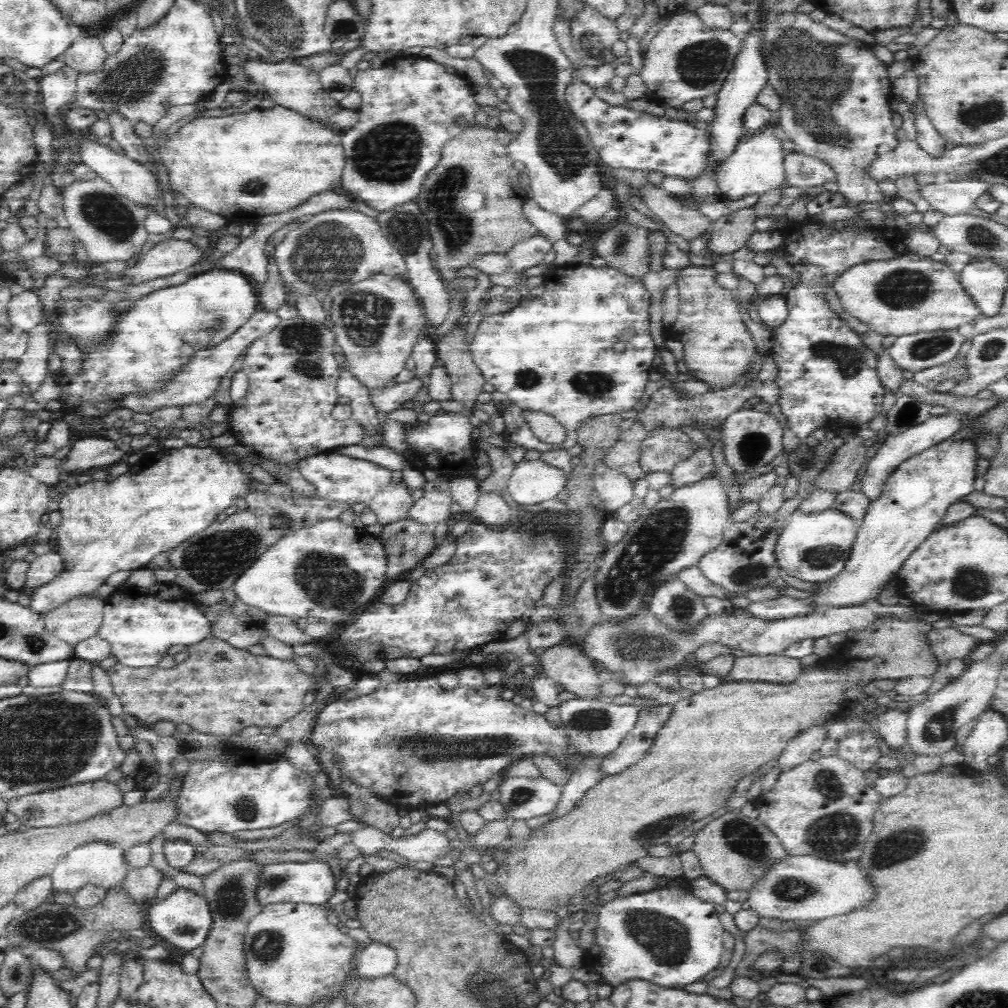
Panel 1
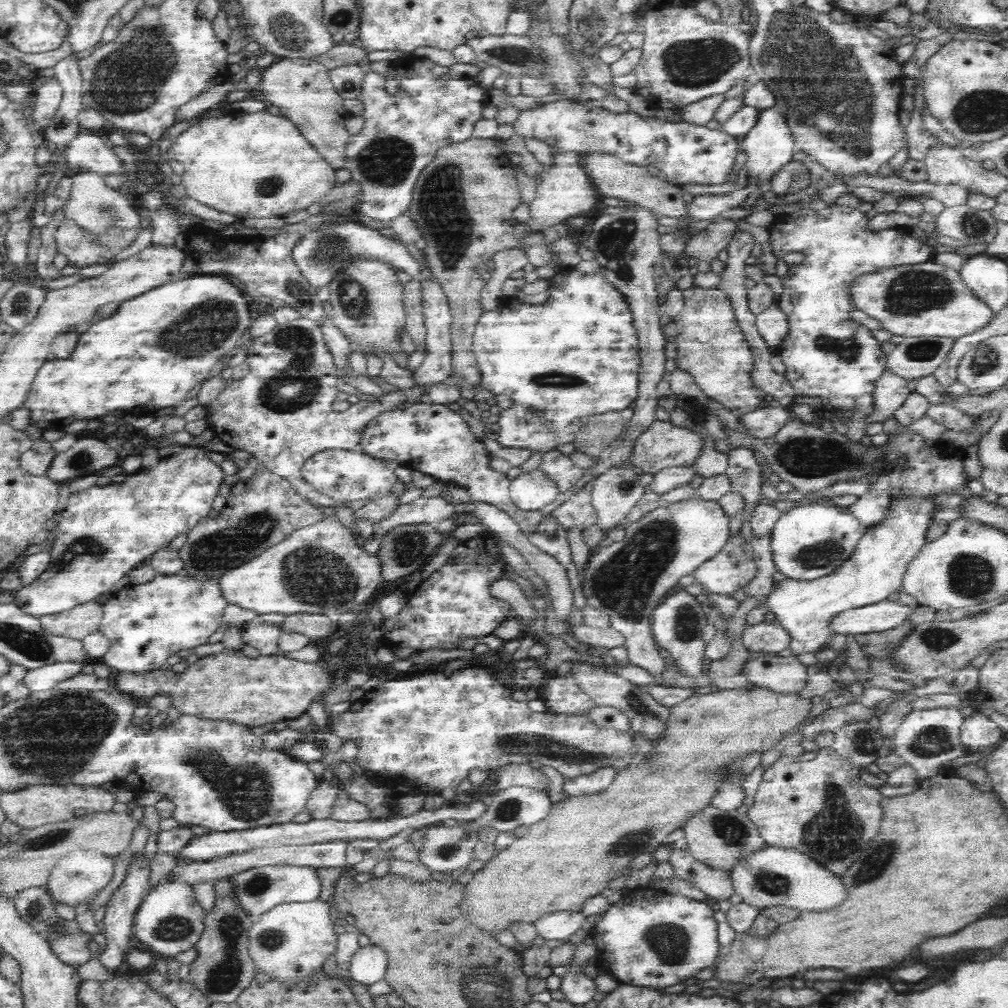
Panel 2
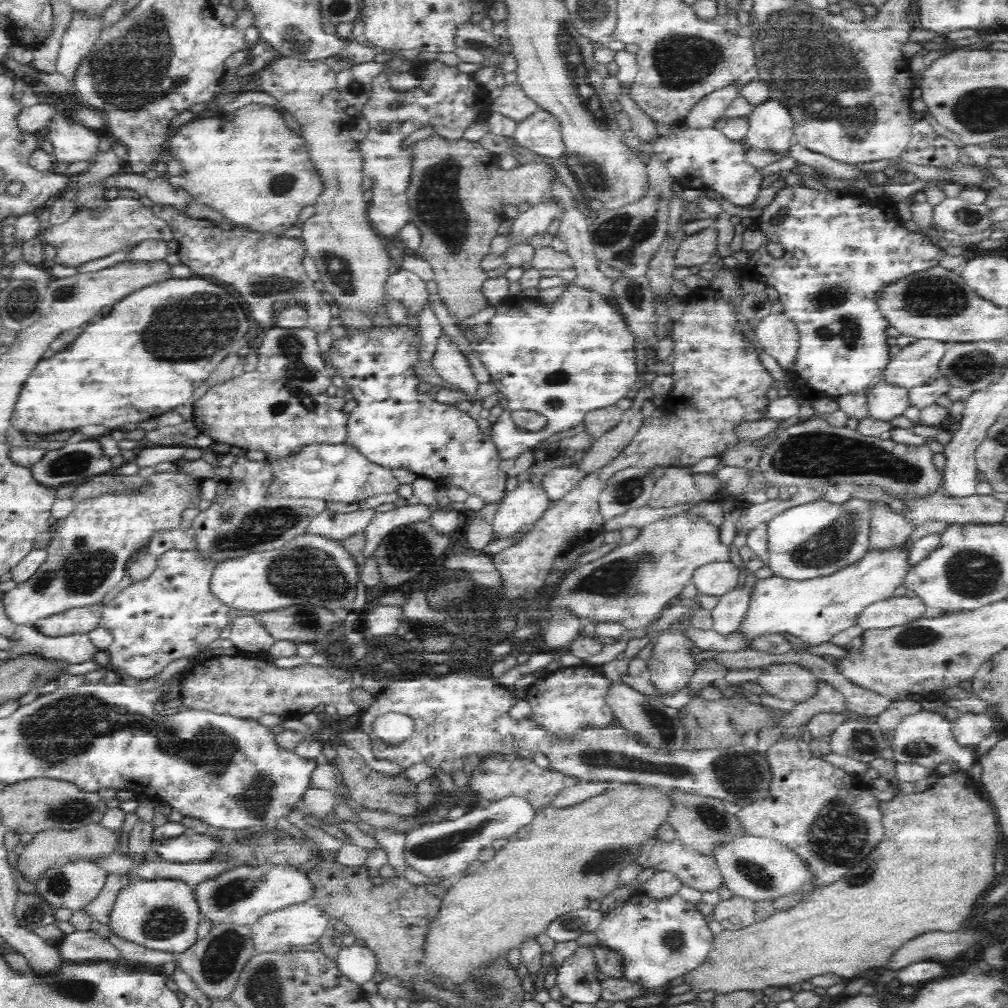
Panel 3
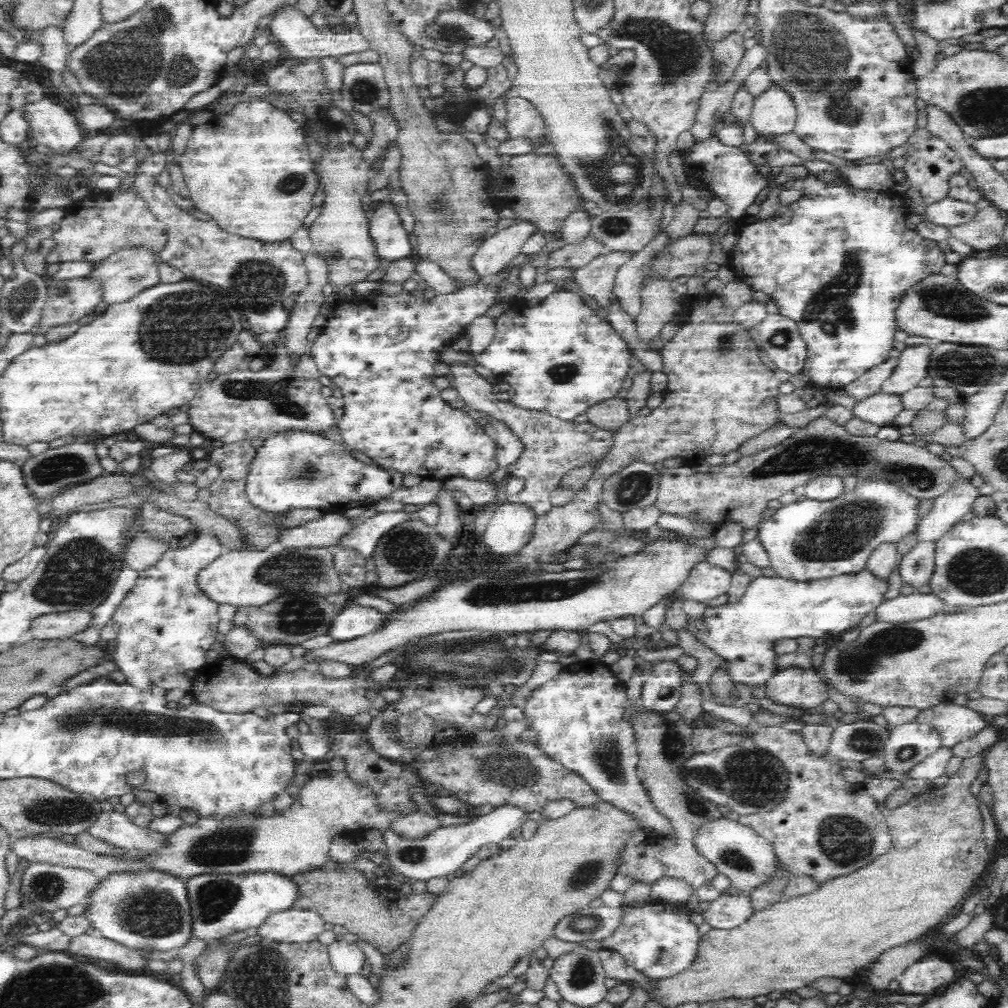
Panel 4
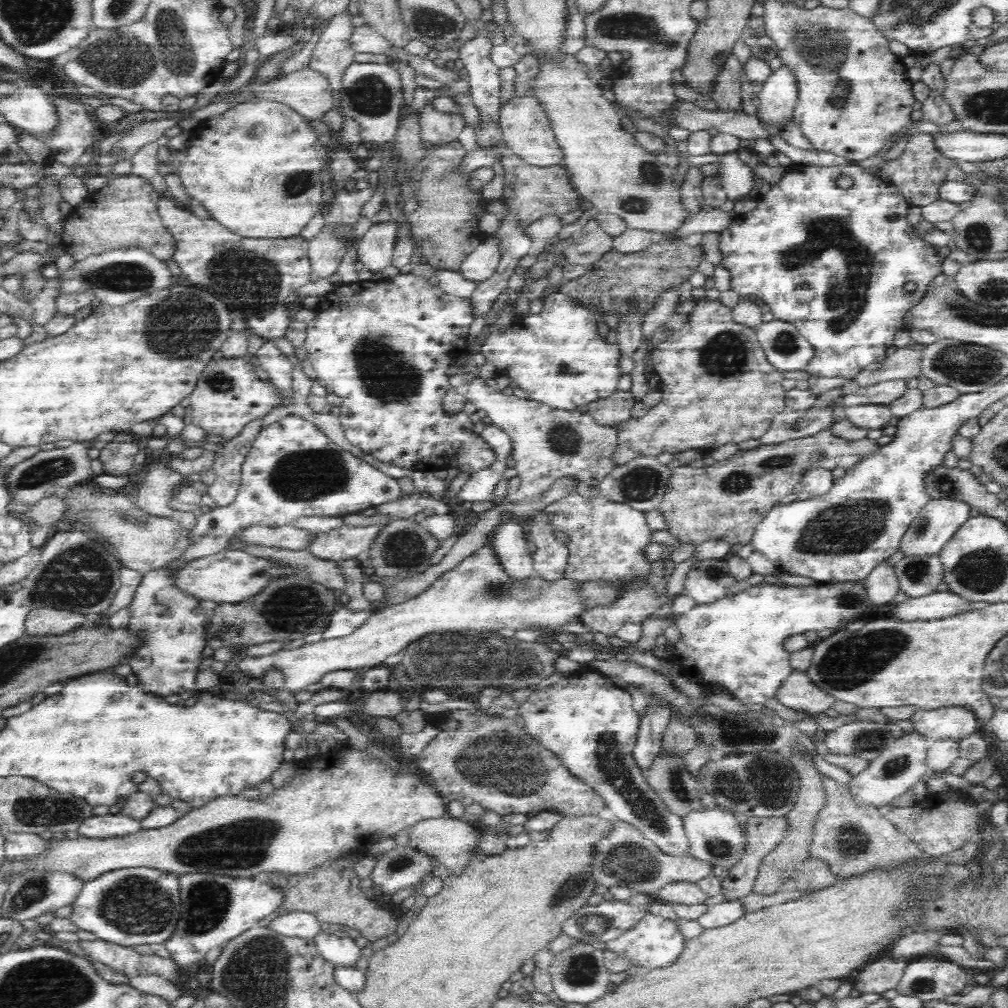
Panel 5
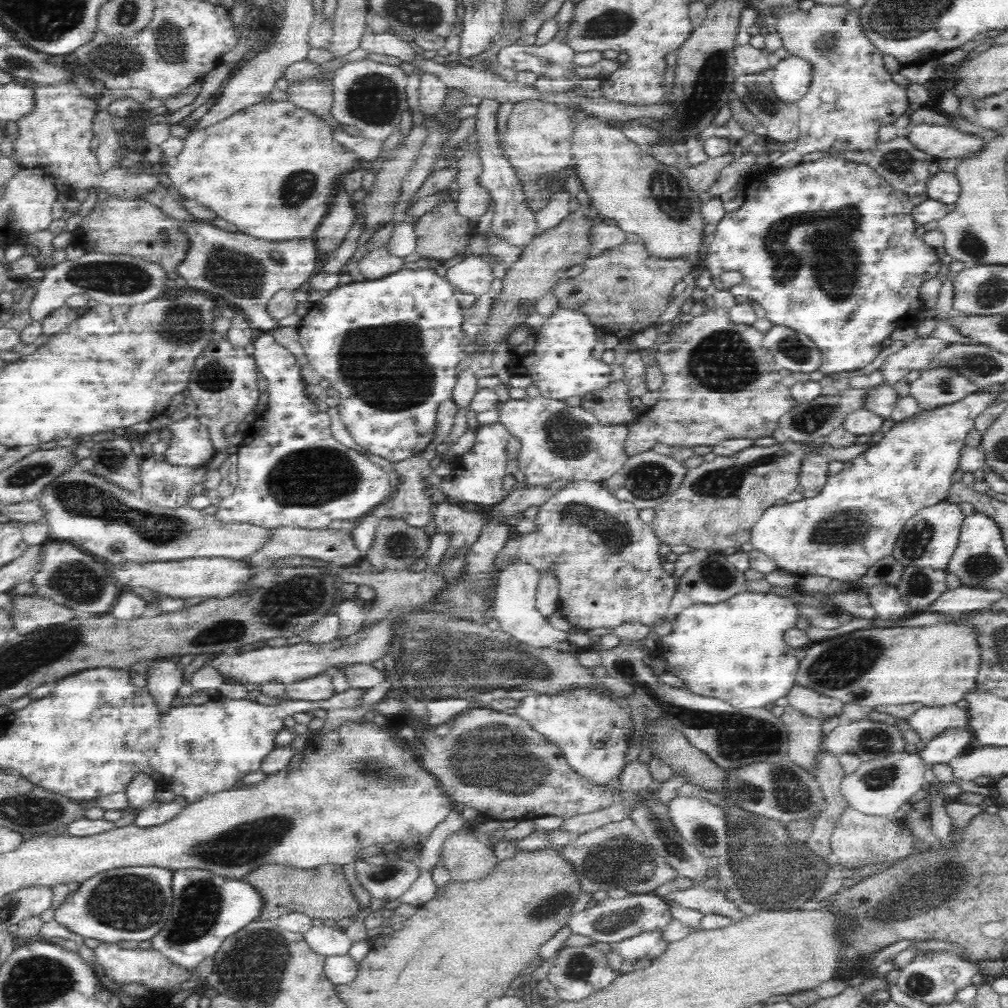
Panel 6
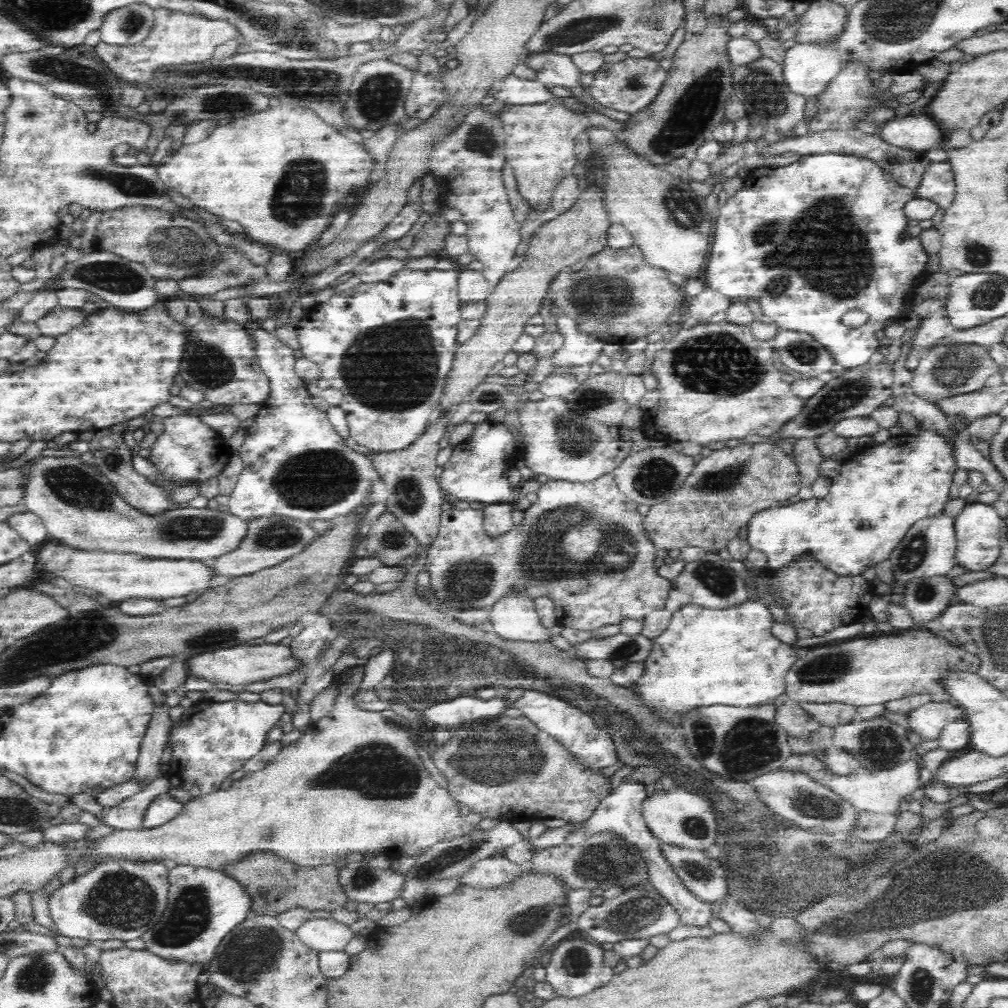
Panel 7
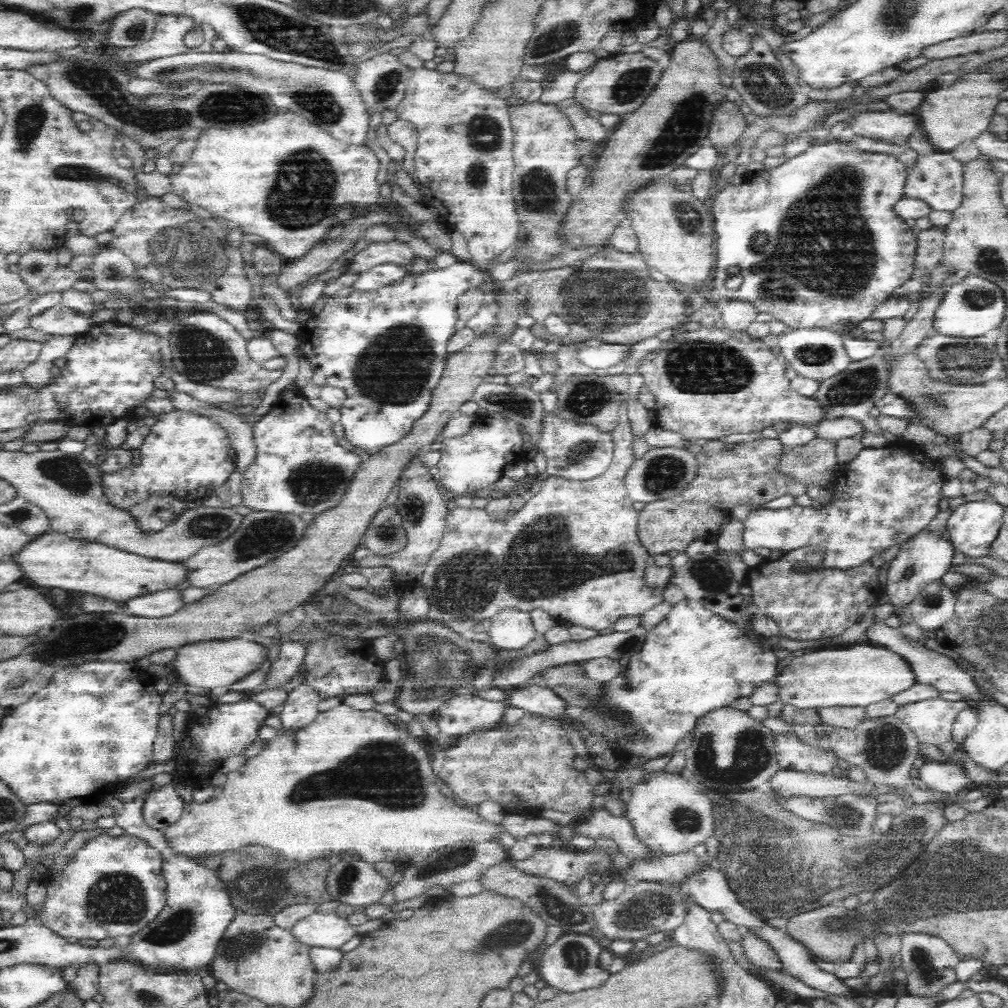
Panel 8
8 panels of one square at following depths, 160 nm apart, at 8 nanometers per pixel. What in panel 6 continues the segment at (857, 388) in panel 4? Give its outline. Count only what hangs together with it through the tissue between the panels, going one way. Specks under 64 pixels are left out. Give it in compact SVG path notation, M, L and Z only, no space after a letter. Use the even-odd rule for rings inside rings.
M919 338L914 342L906 343L899 352L891 354L883 362L879 371L884 383L897 384L913 370L924 370L932 366L935 357L950 348L950 342L940 338Z

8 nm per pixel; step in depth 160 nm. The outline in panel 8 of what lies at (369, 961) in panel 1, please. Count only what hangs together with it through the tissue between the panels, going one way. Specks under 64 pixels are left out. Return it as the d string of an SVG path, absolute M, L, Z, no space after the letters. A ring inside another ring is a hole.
M314 912L299 920L291 928L291 934L302 944L312 948L340 948L354 938L354 928L346 916L337 912Z

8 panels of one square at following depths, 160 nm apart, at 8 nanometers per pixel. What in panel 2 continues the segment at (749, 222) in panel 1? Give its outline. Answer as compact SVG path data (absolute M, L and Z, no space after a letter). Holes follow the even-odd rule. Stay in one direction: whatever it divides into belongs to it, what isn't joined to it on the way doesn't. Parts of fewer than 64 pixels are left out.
M719 218L713 221L686 240L684 256L700 262L711 262L727 247L732 233L738 230L737 226L737 221L732 219Z

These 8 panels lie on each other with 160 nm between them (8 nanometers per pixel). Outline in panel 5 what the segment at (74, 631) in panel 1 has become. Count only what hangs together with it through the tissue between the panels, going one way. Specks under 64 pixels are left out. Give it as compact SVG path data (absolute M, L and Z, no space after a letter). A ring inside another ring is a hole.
M36 608L25 620L25 634L28 636L61 635L72 629L90 625L88 616L56 608Z

